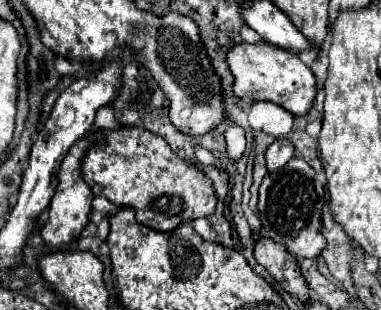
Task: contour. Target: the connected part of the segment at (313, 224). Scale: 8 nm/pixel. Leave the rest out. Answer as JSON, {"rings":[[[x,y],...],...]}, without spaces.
{"rings":[[[288,138],[274,140],[266,150],[266,166],[270,172],[264,176],[260,184],[260,202],[258,202],[260,222],[262,222],[264,234],[284,244],[294,256],[316,258],[326,246],[326,240],[320,234],[324,186],[316,180],[316,172],[308,162],[292,156],[294,156],[294,144]]]}

